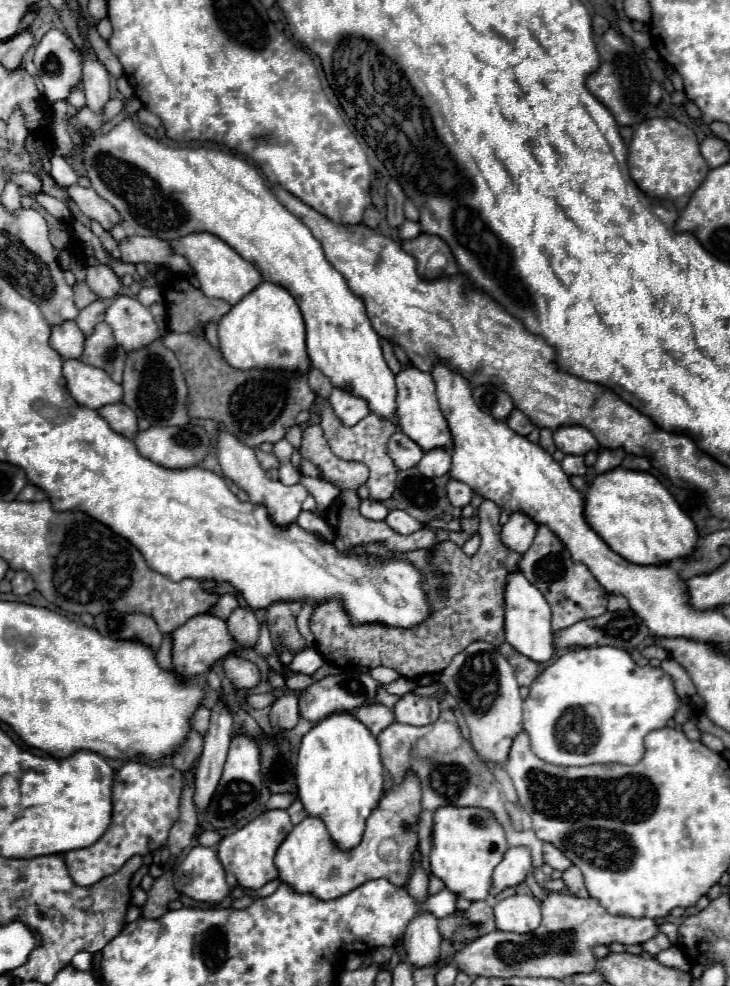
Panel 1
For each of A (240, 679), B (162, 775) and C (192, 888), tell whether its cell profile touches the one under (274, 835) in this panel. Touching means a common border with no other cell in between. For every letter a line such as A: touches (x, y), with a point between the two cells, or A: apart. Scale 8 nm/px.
A: apart
B: apart
C: touches (218, 859)

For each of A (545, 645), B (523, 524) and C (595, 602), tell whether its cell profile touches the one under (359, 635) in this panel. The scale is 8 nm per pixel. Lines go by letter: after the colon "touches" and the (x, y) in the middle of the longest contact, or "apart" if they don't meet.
A: touches (504, 604)
B: touches (505, 544)
C: touches (519, 562)

